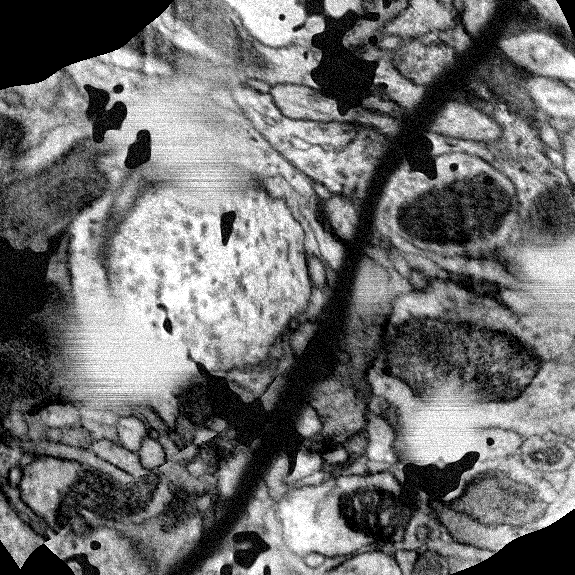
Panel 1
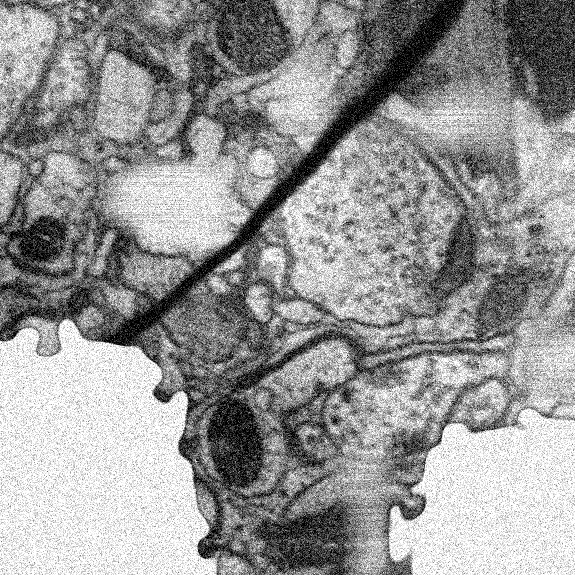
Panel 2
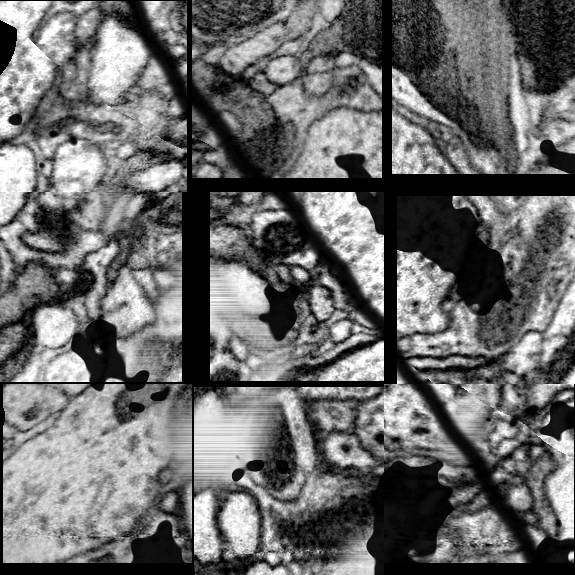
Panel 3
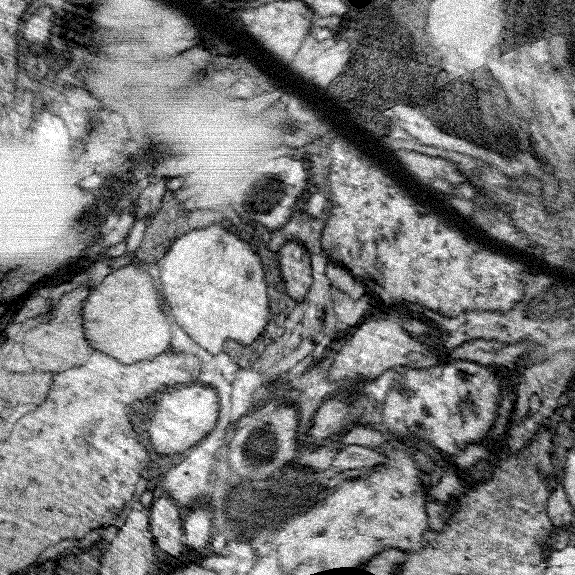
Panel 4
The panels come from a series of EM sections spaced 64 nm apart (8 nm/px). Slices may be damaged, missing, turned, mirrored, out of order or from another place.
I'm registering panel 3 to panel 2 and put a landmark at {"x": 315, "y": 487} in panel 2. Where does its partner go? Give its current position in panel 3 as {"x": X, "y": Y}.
{"x": 340, "y": 495}

